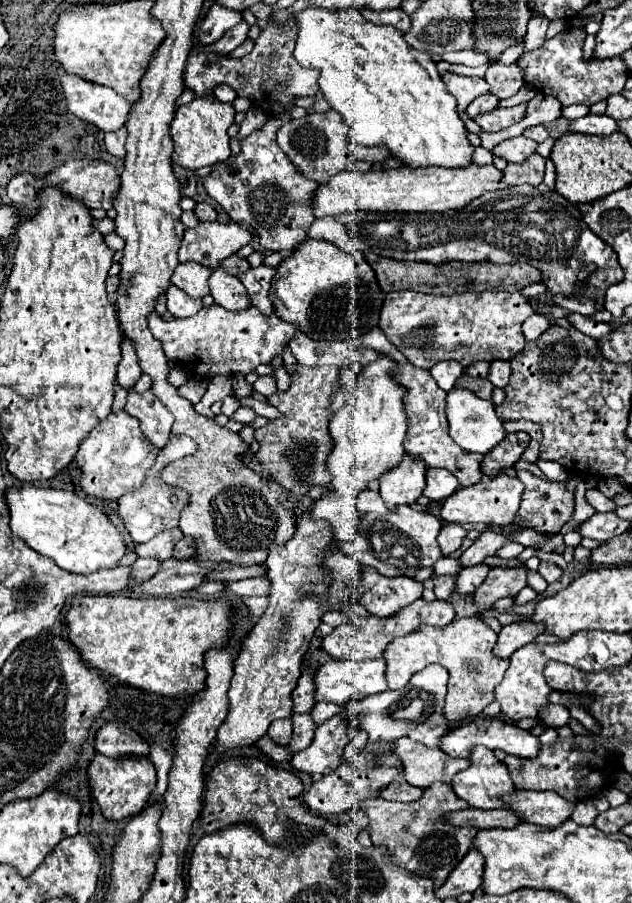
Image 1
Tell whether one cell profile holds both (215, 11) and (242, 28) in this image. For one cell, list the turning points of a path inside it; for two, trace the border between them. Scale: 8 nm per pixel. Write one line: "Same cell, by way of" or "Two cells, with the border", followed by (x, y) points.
Two cells, with the border (203, 46), (218, 43), (218, 40), (221, 40), (227, 31), (230, 31), (243, 20)

